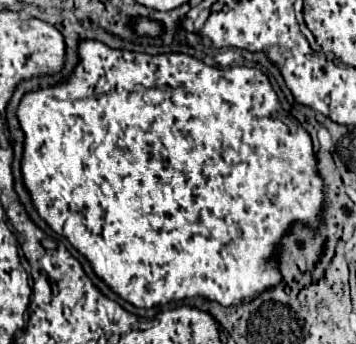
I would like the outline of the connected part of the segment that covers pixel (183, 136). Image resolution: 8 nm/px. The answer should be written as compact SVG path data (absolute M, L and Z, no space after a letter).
M81 41L79 57L81 61L67 83L49 87L45 91L27 93L17 109L17 119L25 131L21 173L41 219L45 219L57 235L67 237L69 243L91 263L93 271L117 295L135 307L155 307L197 295L225 305L245 303L245 299L253 299L257 291L279 283L281 273L277 271L275 261L277 243L293 221L303 221L309 227L317 227L317 211L323 203L323 183L317 175L317 159L313 159L309 133L293 117L283 113L269 79L259 69L217 69L183 53L153 57L145 53L109 49L99 41Z

